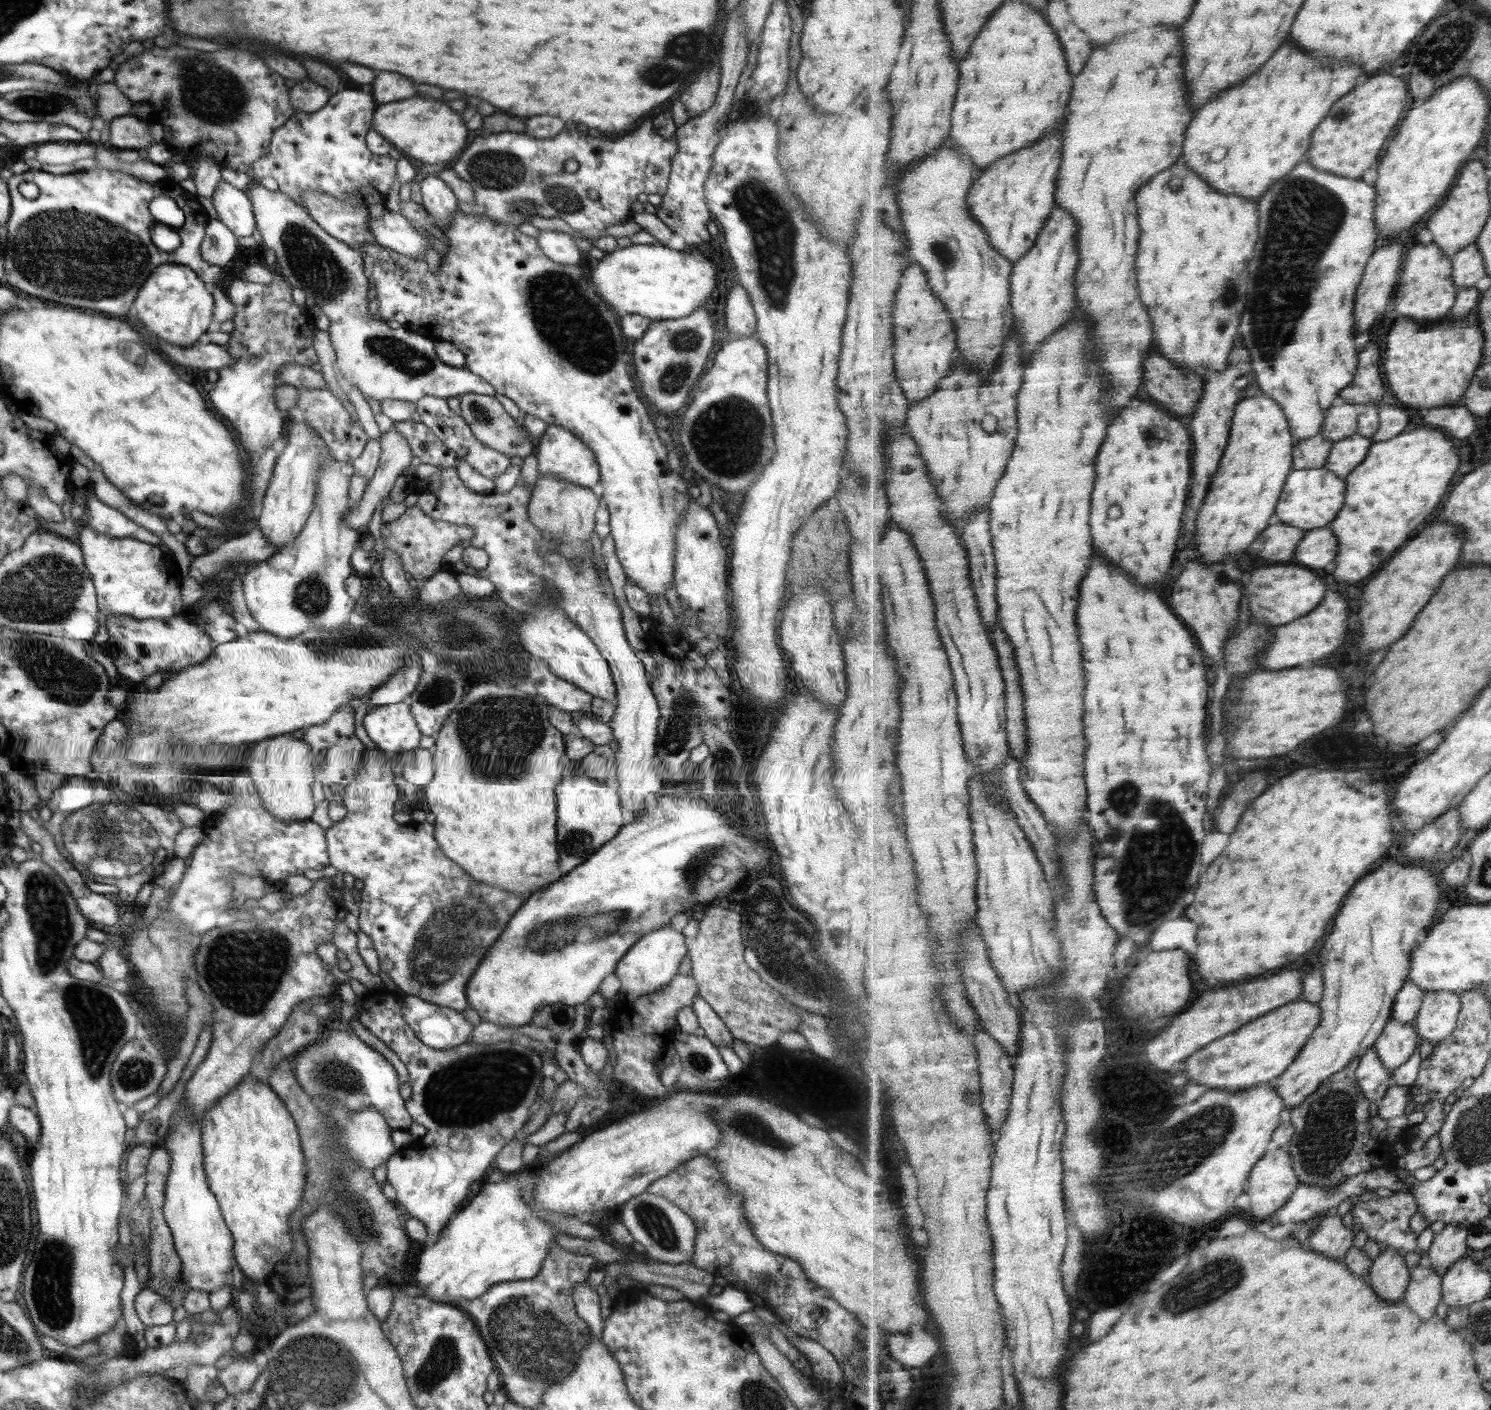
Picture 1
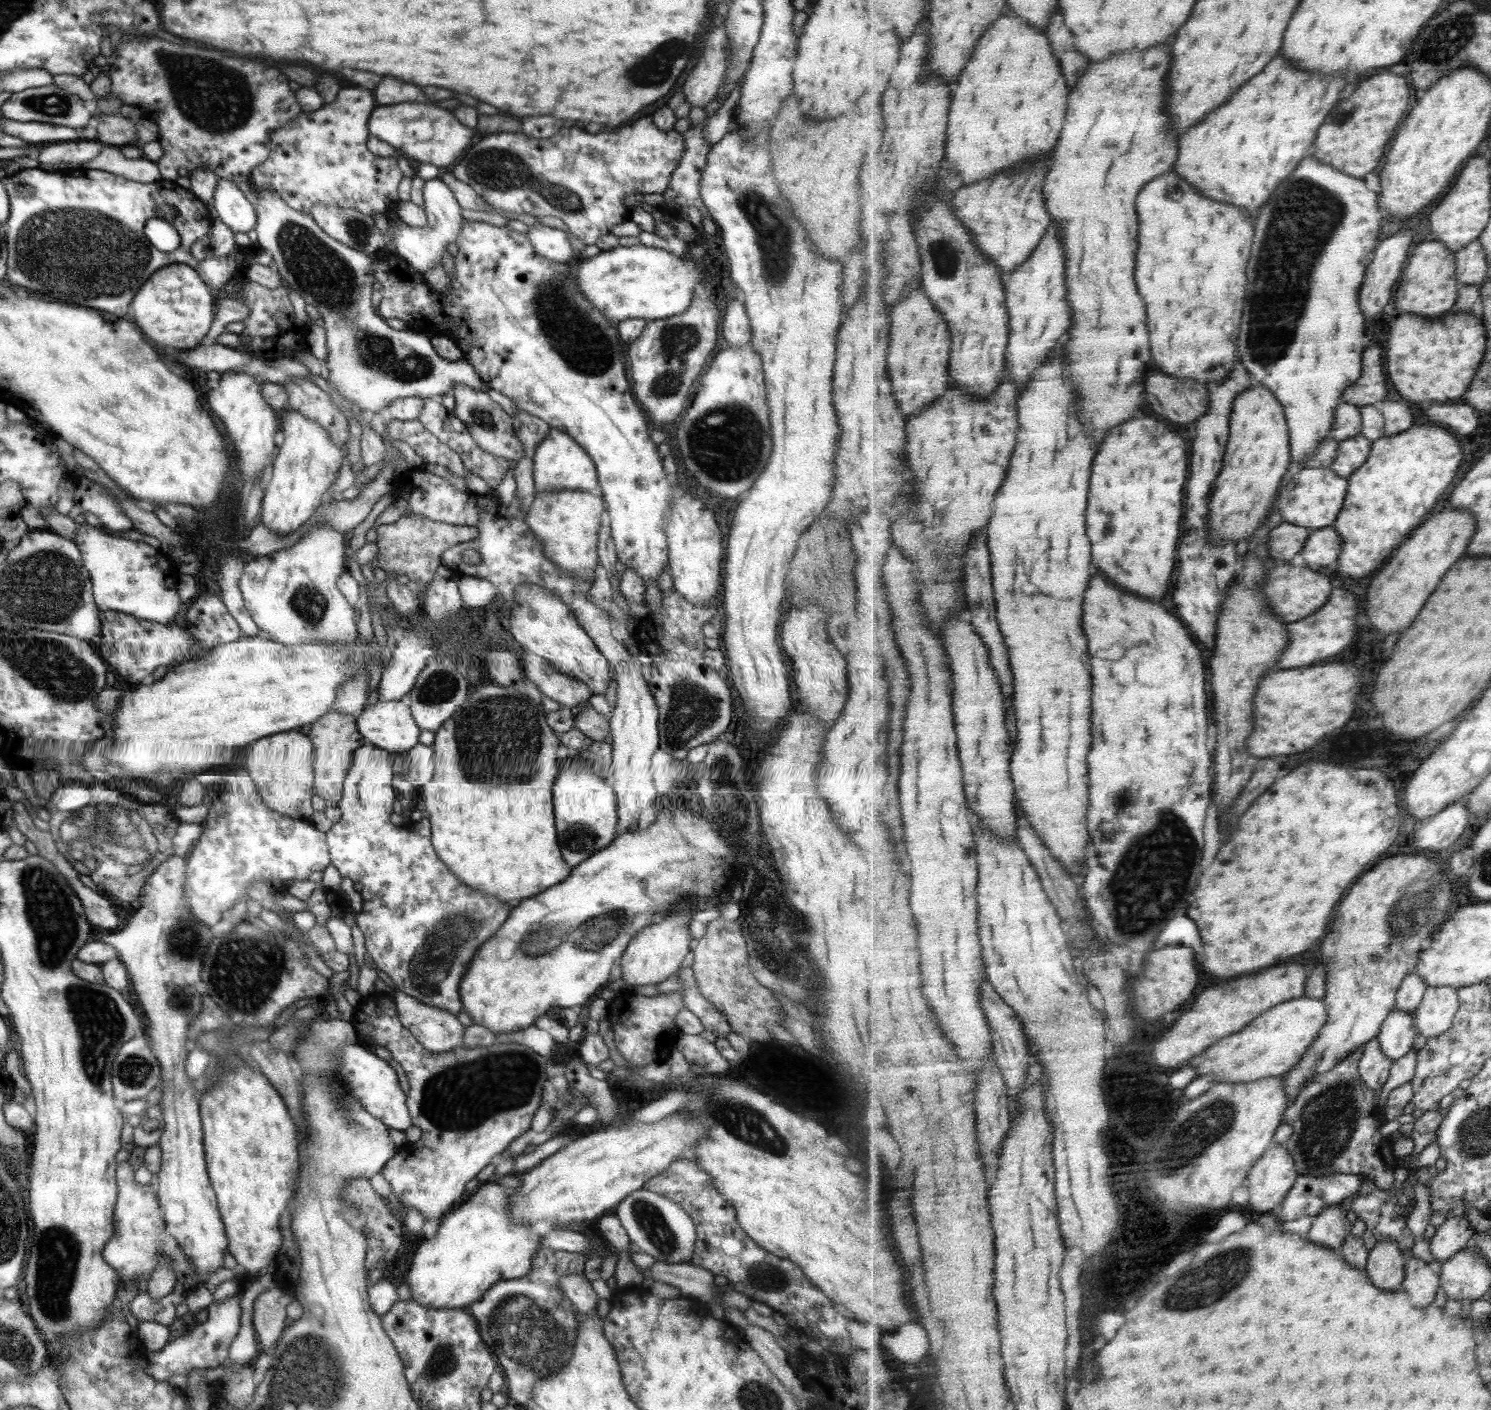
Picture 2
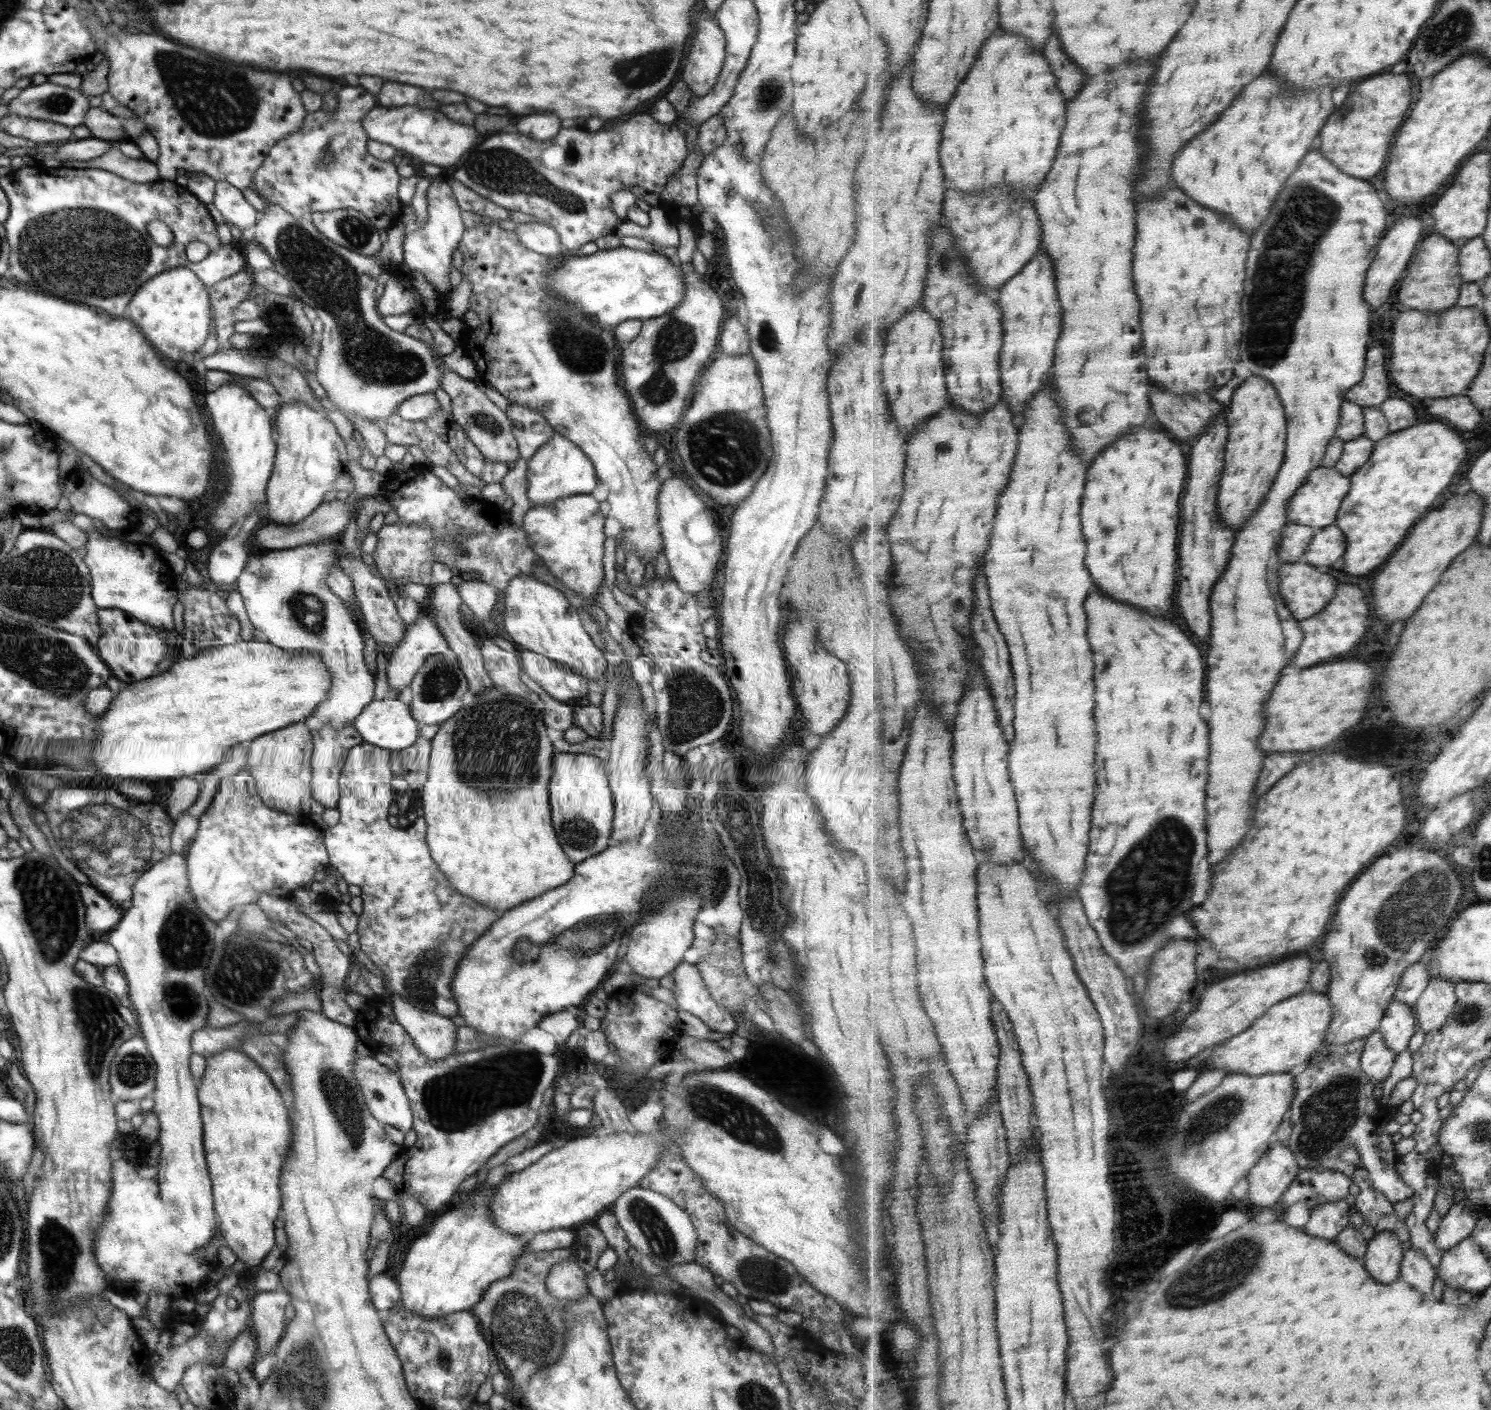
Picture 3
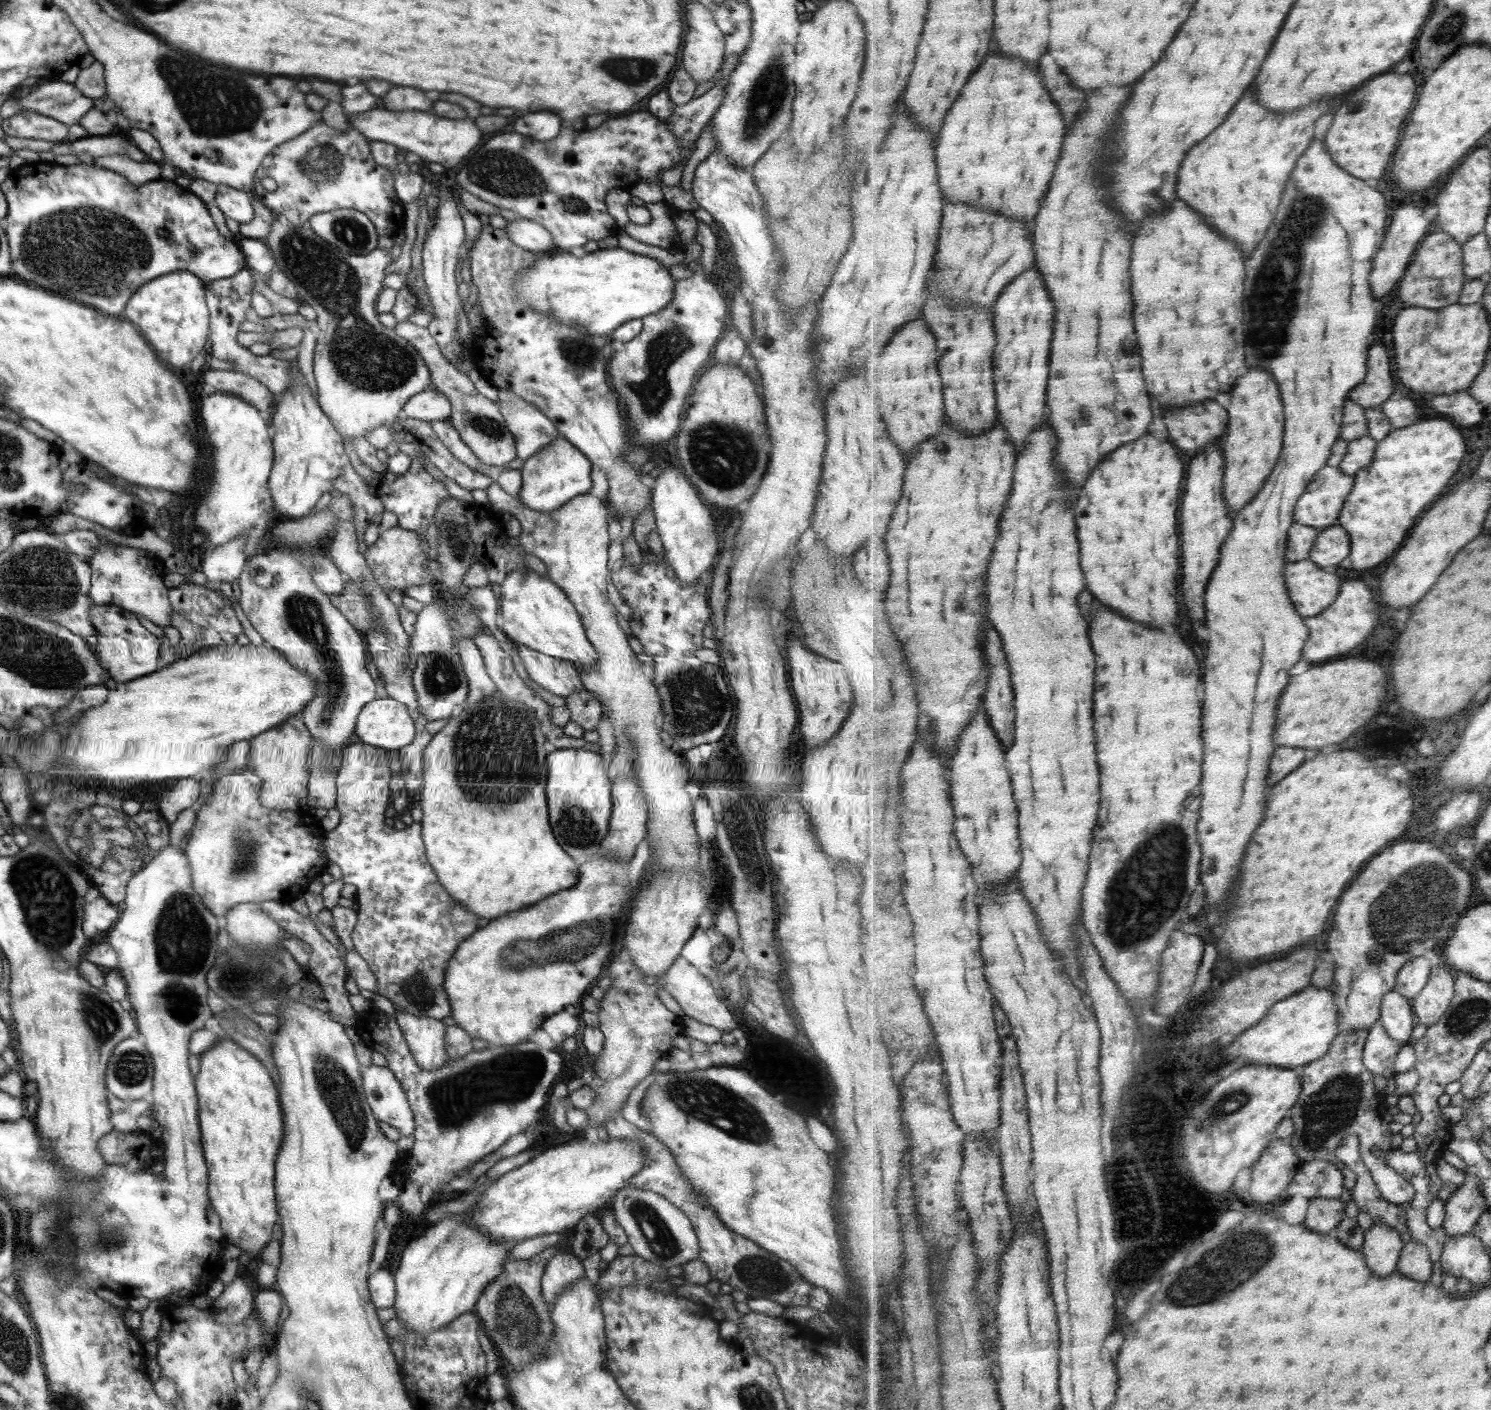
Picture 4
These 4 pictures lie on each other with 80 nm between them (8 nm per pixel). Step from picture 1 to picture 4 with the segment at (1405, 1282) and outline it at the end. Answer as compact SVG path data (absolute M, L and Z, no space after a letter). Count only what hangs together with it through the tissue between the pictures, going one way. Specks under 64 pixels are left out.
M1375 1223L1365 1233L1366 1242L1362 1251L1368 1266L1380 1276L1394 1276L1399 1271L1405 1247L1401 1232L1389 1224Z

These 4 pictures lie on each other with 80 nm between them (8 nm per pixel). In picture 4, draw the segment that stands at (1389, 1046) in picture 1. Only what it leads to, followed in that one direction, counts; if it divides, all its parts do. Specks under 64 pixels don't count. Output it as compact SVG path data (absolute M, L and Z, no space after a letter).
M1392 991L1383 1002L1381 1021L1396 1040L1403 1046L1408 1045L1418 1023L1412 1000L1401 992Z

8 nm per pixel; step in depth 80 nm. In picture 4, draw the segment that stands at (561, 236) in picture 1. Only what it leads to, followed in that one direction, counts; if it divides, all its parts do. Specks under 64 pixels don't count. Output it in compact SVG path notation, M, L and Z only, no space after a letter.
M518 218L505 227L510 240L520 248L539 254L558 251L552 235L536 221Z

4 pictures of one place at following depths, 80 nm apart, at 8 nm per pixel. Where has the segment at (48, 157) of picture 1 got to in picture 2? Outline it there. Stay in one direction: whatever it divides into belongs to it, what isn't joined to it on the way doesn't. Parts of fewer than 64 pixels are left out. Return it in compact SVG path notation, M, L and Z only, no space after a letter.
M82 139L82 142L64 142L64 144L52 144L46 146L40 154L40 162L56 164L69 167L86 162L97 157L97 154L103 149L104 144L97 139Z

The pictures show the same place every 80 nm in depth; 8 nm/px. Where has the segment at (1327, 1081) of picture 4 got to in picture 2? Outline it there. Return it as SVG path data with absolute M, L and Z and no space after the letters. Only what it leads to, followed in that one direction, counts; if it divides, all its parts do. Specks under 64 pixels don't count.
M1362 1045L1356 1052L1347 1056L1332 1072L1312 1078L1305 1089L1302 1089L1299 1097L1287 1110L1286 1122L1294 1127L1292 1138L1284 1144L1295 1155L1297 1169L1301 1175L1313 1177L1334 1177L1335 1174L1366 1174L1384 1190L1393 1195L1410 1193L1407 1184L1403 1188L1396 1188L1396 1170L1401 1166L1400 1158L1394 1154L1393 1144L1386 1136L1382 1136L1380 1128L1372 1128L1376 1124L1374 1110L1376 1110L1376 1094L1364 1082L1360 1074L1360 1065L1365 1055L1367 1045Z

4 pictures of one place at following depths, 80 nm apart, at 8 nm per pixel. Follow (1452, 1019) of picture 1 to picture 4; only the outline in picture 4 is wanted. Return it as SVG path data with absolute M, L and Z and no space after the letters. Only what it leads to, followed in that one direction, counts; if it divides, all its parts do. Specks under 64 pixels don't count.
M1435 962L1429 985L1414 999L1417 1018L1428 1028L1439 1023L1456 996L1456 973Z

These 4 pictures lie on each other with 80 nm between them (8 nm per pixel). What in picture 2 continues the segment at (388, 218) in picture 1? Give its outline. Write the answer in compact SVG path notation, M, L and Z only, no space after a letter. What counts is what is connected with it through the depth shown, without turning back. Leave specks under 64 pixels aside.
M437 177L427 180L423 188L424 210L427 216L426 226L416 232L408 225L398 224L389 227L388 233L383 234L388 243L394 243L397 254L412 268L422 274L442 265L442 255L446 254L448 244L457 240L463 225L462 207L458 204L454 193L448 185Z

